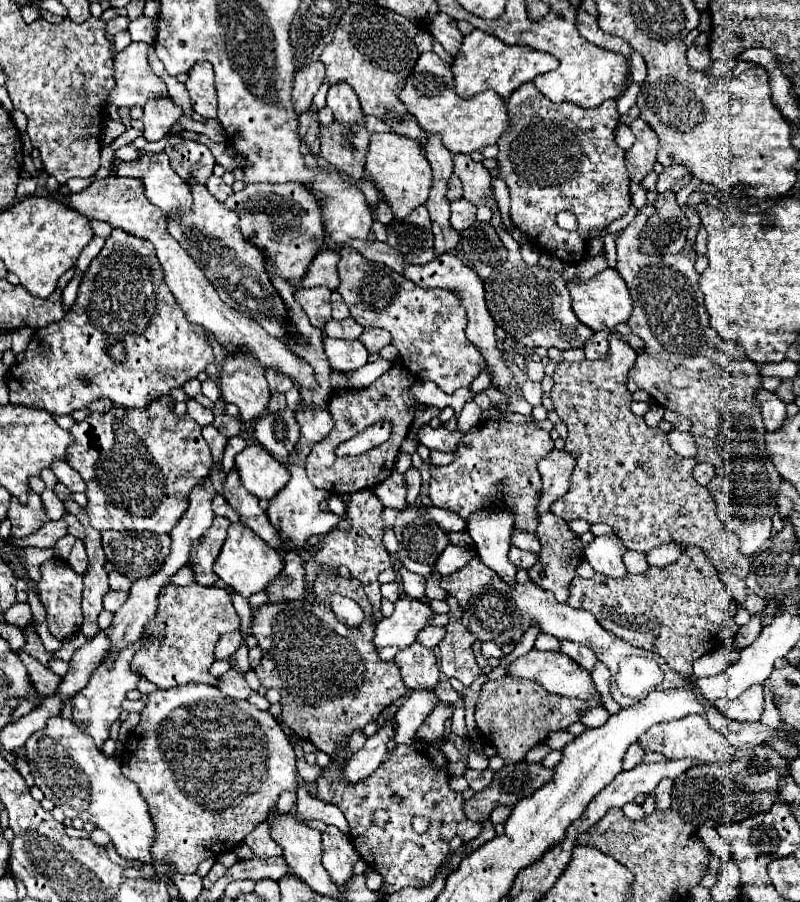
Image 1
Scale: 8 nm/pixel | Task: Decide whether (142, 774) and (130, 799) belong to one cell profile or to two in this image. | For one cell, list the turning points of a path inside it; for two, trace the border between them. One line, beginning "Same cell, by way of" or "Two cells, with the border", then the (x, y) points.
Two cells, with the border (120, 760), (123, 775), (133, 783), (136, 783), (140, 794), (148, 803), (151, 819), (156, 829), (156, 839), (152, 848), (152, 854), (158, 862)

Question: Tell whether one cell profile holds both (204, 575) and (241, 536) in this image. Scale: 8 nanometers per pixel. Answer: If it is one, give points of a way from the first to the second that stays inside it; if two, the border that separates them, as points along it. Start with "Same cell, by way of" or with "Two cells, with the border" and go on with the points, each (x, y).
Two cells, with the border (220, 583), (219, 576), (213, 571), (213, 565), (221, 552), (228, 528), (232, 524)

